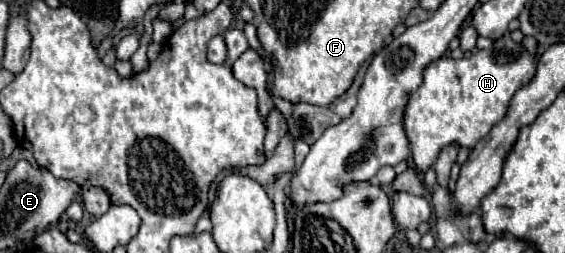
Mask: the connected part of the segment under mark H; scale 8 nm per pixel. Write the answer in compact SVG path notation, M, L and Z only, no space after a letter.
M509 35L471 57L451 59L449 55L443 55L429 63L423 71L423 83L409 97L403 115L415 169L425 173L433 167L439 151L449 143L473 149L505 117L513 93L525 87L535 71L537 57L529 55L521 43L511 41Z

